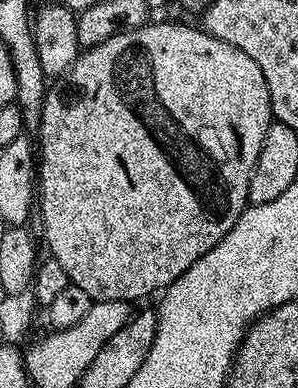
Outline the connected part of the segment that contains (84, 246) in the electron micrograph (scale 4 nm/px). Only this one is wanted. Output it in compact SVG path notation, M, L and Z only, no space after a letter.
M148 21L146 26L132 30L122 30L109 40L96 46L88 46L80 53L79 59L54 79L43 97L43 111L37 131L37 150L41 157L37 162L37 210L43 213L43 234L47 237L50 257L59 261L65 268L67 281L72 286L89 292L97 302L105 300L136 300L146 294L162 292L183 275L189 267L209 248L213 248L237 224L237 220L247 209L251 177L265 140L265 132L273 121L269 88L261 68L233 44L217 40L212 34L198 25L186 26L183 22Z

